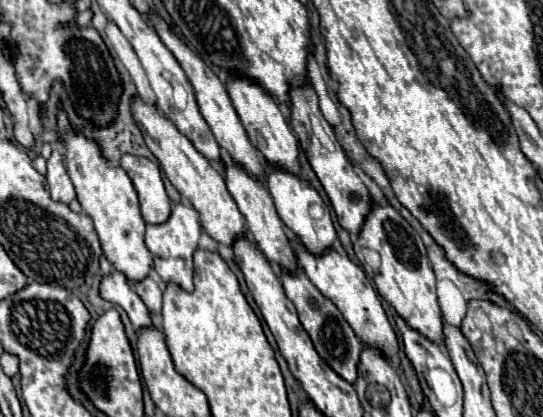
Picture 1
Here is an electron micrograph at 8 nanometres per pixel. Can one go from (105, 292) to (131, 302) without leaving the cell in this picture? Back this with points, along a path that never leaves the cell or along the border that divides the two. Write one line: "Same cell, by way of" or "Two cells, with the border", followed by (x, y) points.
Same cell, by way of (118, 295)

